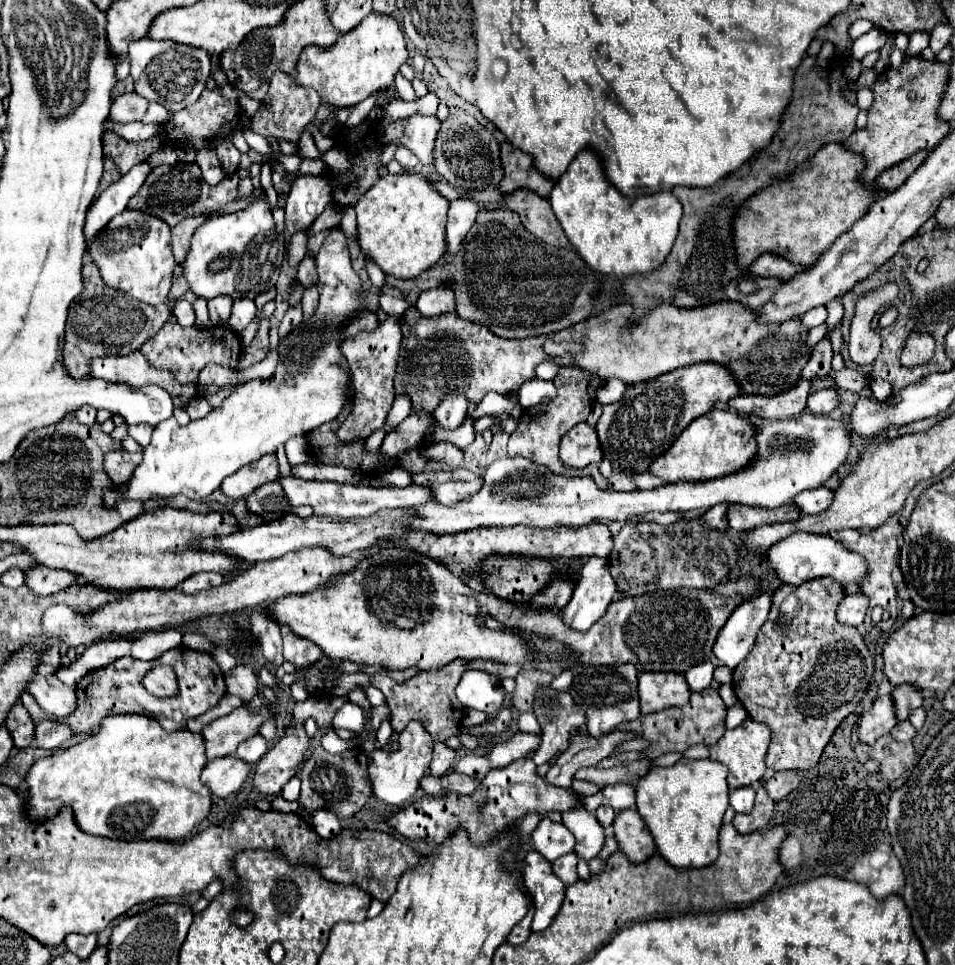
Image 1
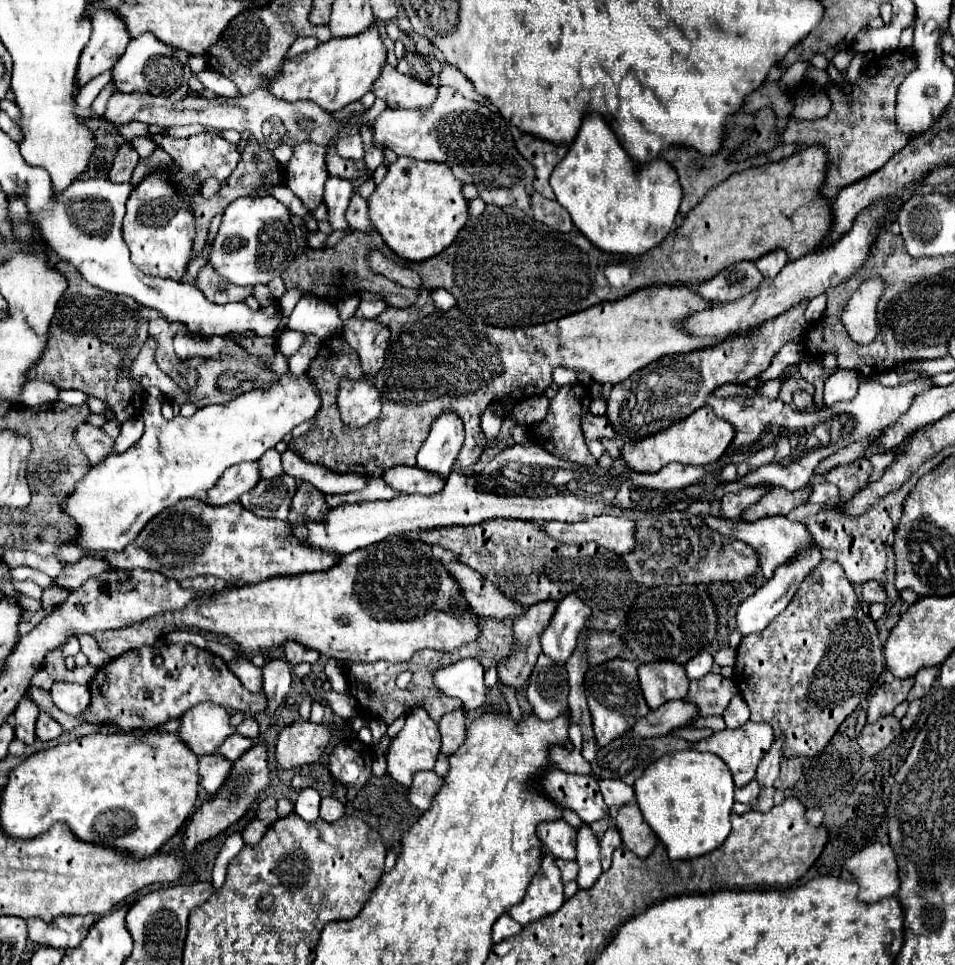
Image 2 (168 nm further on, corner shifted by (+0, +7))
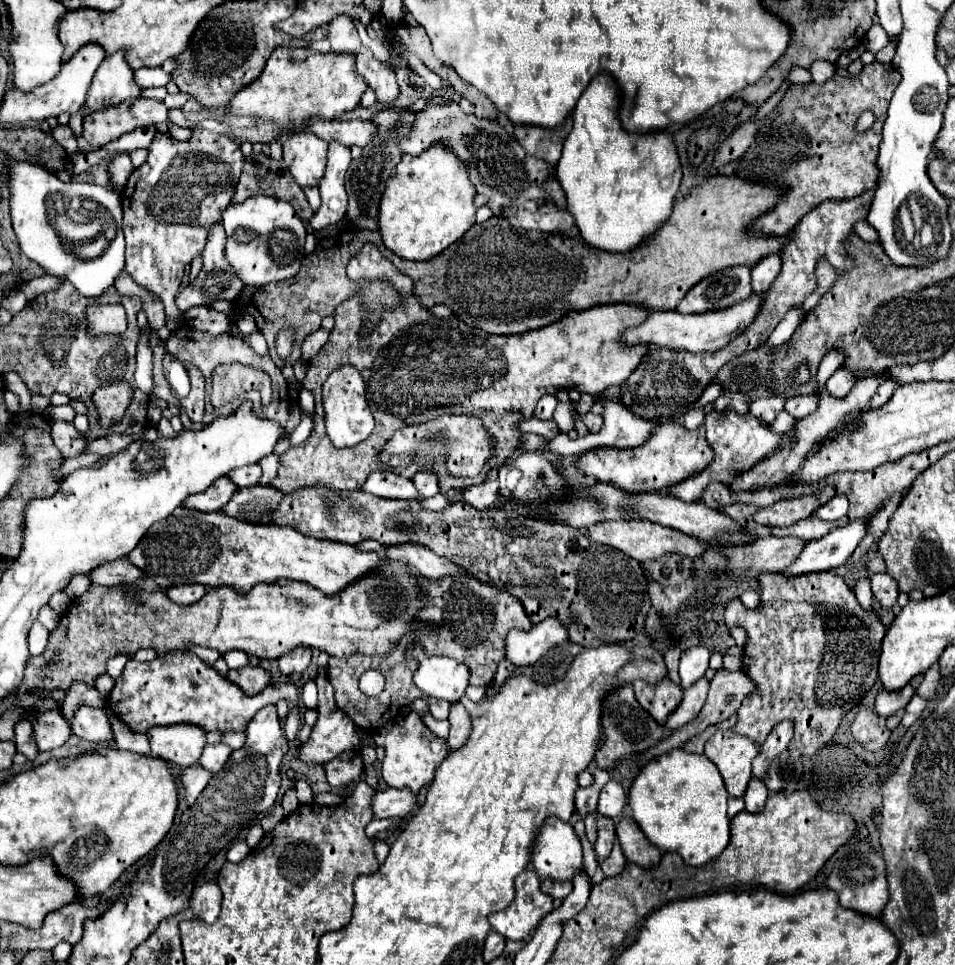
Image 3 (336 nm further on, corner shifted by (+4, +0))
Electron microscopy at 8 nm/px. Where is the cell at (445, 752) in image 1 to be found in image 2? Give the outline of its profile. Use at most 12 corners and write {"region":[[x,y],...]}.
{"region":[[463,709],[439,723],[441,753],[451,757],[465,741]]}

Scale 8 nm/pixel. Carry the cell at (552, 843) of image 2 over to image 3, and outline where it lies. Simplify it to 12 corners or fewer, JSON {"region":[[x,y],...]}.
{"region":[[549,816],[533,840],[531,868],[549,880],[583,870],[579,836]]}

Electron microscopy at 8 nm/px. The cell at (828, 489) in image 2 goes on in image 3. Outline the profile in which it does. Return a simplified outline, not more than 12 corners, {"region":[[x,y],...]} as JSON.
{"region":[[833,496],[817,510],[821,520],[835,522],[847,514],[847,498]]}

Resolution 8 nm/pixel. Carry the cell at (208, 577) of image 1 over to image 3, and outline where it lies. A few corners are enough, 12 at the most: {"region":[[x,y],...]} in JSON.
{"region":[[181,584],[167,590],[175,604],[189,606],[201,600],[203,584]]}

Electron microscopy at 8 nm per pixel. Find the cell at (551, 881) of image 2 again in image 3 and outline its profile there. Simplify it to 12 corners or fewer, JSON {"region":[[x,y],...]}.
{"region":[[533,870],[515,880],[515,898],[489,914],[491,928],[507,940],[529,940],[553,910]]}

